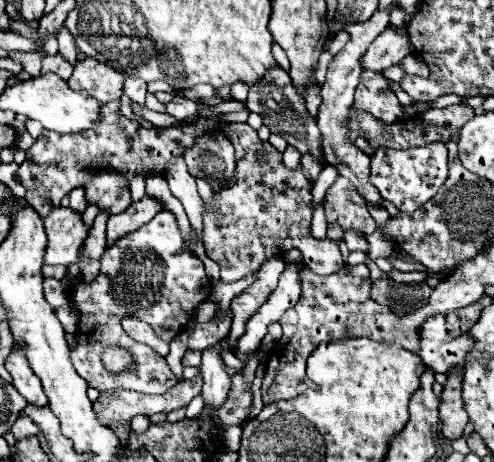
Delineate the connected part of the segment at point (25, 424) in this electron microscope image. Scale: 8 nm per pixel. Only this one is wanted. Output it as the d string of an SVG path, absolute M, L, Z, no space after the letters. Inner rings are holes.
M27 416L17 418L17 422L11 426L11 432L13 432L13 436L15 436L17 440L29 438L29 436L39 436L39 434L41 434L41 430L39 430Z

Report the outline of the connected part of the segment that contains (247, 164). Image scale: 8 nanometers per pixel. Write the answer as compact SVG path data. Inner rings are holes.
M229 124L225 128L225 136L235 146L235 158L237 158L237 170L233 174L233 180L227 190L221 190L215 194L215 206L217 212L211 208L205 208L205 222L203 222L203 246L211 260L215 260L221 268L221 280L223 282L235 282L249 272L261 268L269 256L285 254L291 248L299 248L305 256L307 268L311 268L315 274L333 274L343 266L343 258L339 252L339 246L331 240L315 240L309 234L311 226L311 182L303 176L303 172L293 172L283 166L281 154L269 144L263 142L257 132L249 124Z

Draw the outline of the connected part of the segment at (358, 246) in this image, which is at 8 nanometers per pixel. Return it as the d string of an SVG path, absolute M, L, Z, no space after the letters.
M345 232L345 244L351 252L369 252L369 242L365 236L359 236L357 232Z

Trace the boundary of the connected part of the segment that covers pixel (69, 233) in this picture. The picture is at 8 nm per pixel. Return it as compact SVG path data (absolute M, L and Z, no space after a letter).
M57 208L47 218L47 248L43 264L69 266L77 260L81 244L85 242L89 228L83 224L81 214L69 208Z

